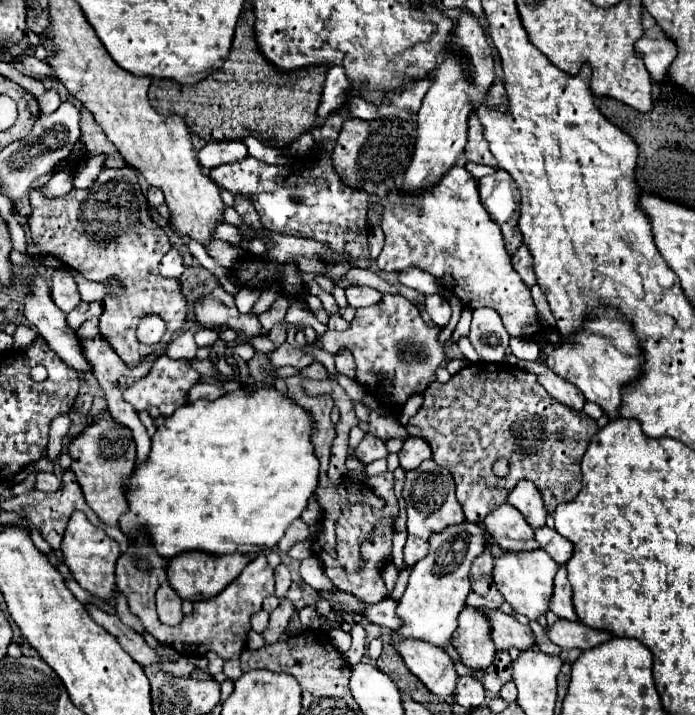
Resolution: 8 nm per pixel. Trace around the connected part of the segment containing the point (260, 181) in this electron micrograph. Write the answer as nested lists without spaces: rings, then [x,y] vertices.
[[[347,108],[333,110],[321,124],[313,126],[309,132],[315,140],[311,154],[297,156],[285,166],[265,164],[253,156],[235,162],[233,166],[217,166],[211,170],[211,178],[217,186],[231,190],[233,194],[249,194],[253,198],[255,210],[261,218],[263,228],[281,234],[297,234],[305,238],[315,238],[329,242],[337,252],[349,252],[353,258],[369,258],[369,226],[367,226],[367,192],[349,188],[341,184],[337,176],[331,154],[337,144],[337,134],[351,114]]]

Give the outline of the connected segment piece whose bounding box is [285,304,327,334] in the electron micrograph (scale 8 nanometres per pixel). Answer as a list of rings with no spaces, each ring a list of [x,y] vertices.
[[[293,304],[285,315],[285,321],[294,325],[302,325],[304,327],[311,326],[315,328],[317,334],[323,334],[327,330],[327,325],[321,324],[312,314],[307,306]]]

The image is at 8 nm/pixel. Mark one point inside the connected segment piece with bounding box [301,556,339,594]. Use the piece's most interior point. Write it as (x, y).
(311, 571)

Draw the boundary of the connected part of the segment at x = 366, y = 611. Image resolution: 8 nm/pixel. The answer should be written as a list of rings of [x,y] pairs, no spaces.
[[[385,598],[377,604],[363,604],[363,618],[373,622],[373,624],[379,624],[379,626],[387,626],[391,630],[395,630],[399,626],[399,618],[395,614],[395,608],[397,608],[397,602],[391,600],[391,598]]]

